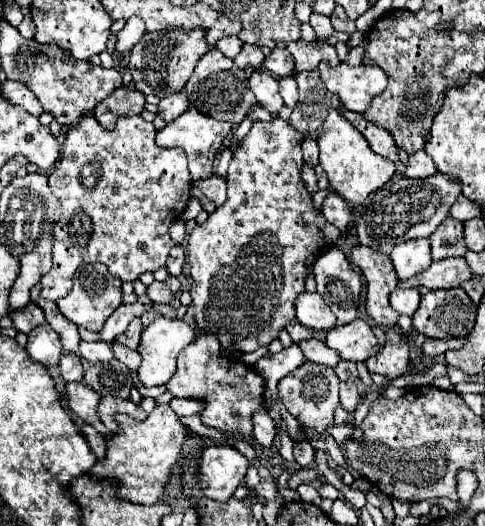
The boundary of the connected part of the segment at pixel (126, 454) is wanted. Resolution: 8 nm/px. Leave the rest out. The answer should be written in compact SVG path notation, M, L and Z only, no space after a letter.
M169 404L157 406L143 422L127 414L115 414L121 430L107 440L107 456L103 462L97 462L89 474L95 478L113 478L121 486L119 496L133 502L155 504L161 500L165 486L177 470L181 470L181 446L189 438L187 426L171 410Z

